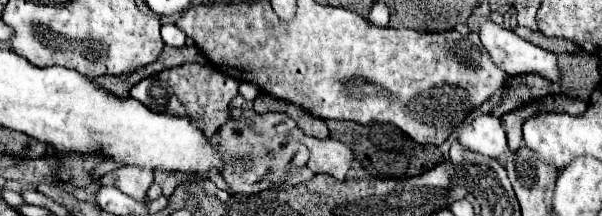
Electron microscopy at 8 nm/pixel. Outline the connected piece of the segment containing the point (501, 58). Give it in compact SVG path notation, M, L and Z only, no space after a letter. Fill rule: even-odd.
M484 22L480 26L480 38L494 64L500 66L506 74L540 74L546 80L560 78L558 56L522 40L512 30ZM550 64L554 64L556 68L550 68Z

